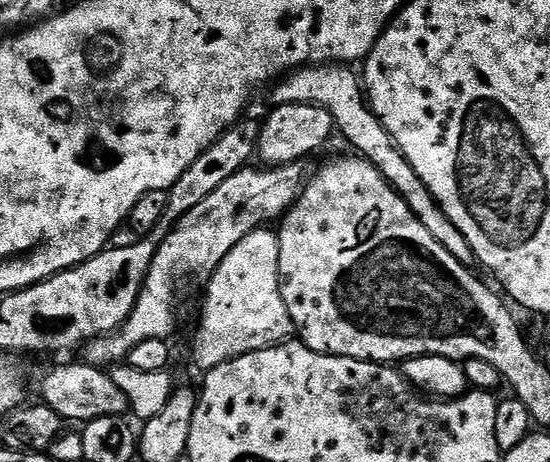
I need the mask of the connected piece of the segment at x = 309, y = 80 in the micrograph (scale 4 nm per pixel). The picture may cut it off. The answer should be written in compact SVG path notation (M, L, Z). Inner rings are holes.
M314 64L296 69L292 74L286 75L272 89L274 105L278 104L317 104L331 114L336 131L345 135L352 151L362 160L371 161L383 174L385 181L394 188L407 202L407 206L431 230L435 242L439 242L458 262L469 266L474 263L475 257L467 238L459 234L459 230L447 218L447 214L437 205L437 199L427 190L423 178L415 174L415 166L407 162L407 158L399 150L395 138L383 126L383 122L373 113L369 106L367 93L363 87L360 75L353 73L352 67L339 64Z

